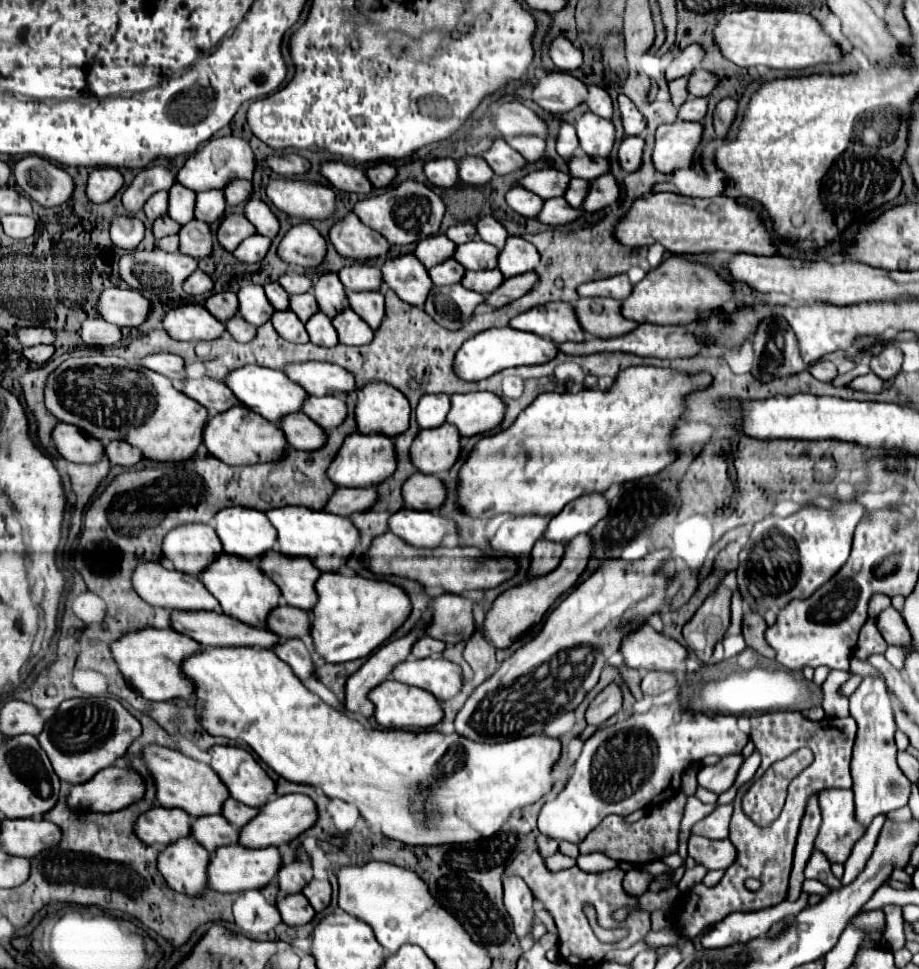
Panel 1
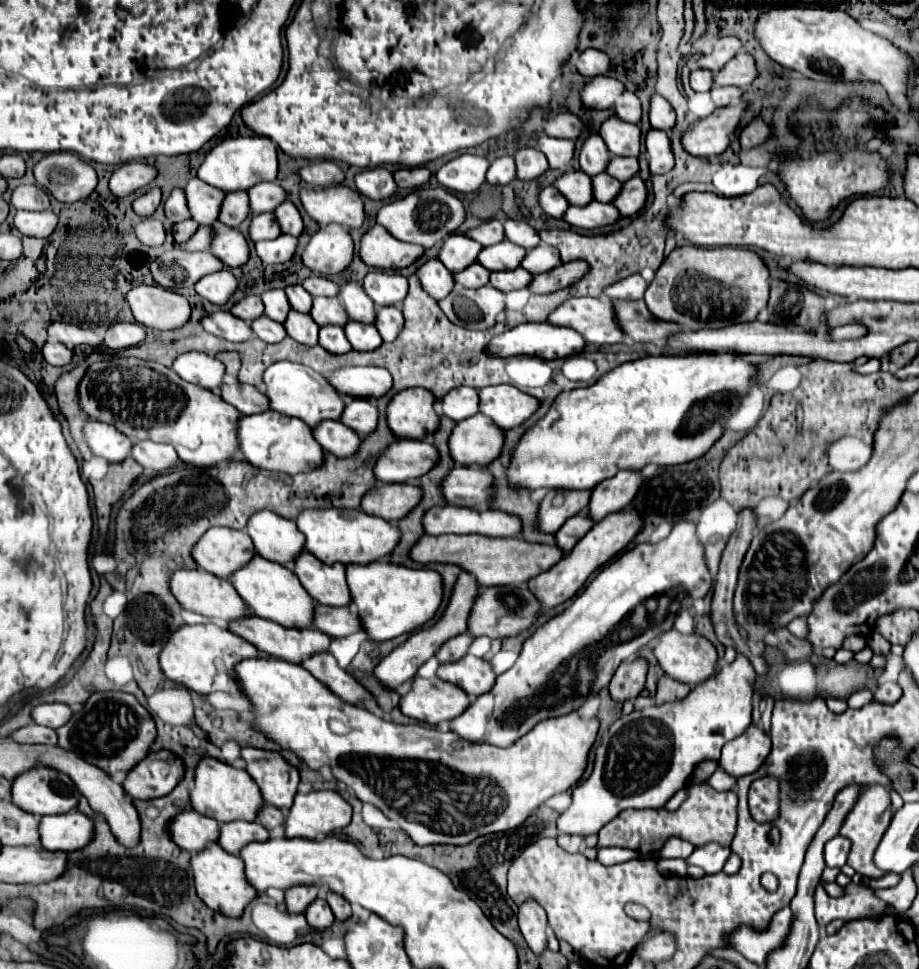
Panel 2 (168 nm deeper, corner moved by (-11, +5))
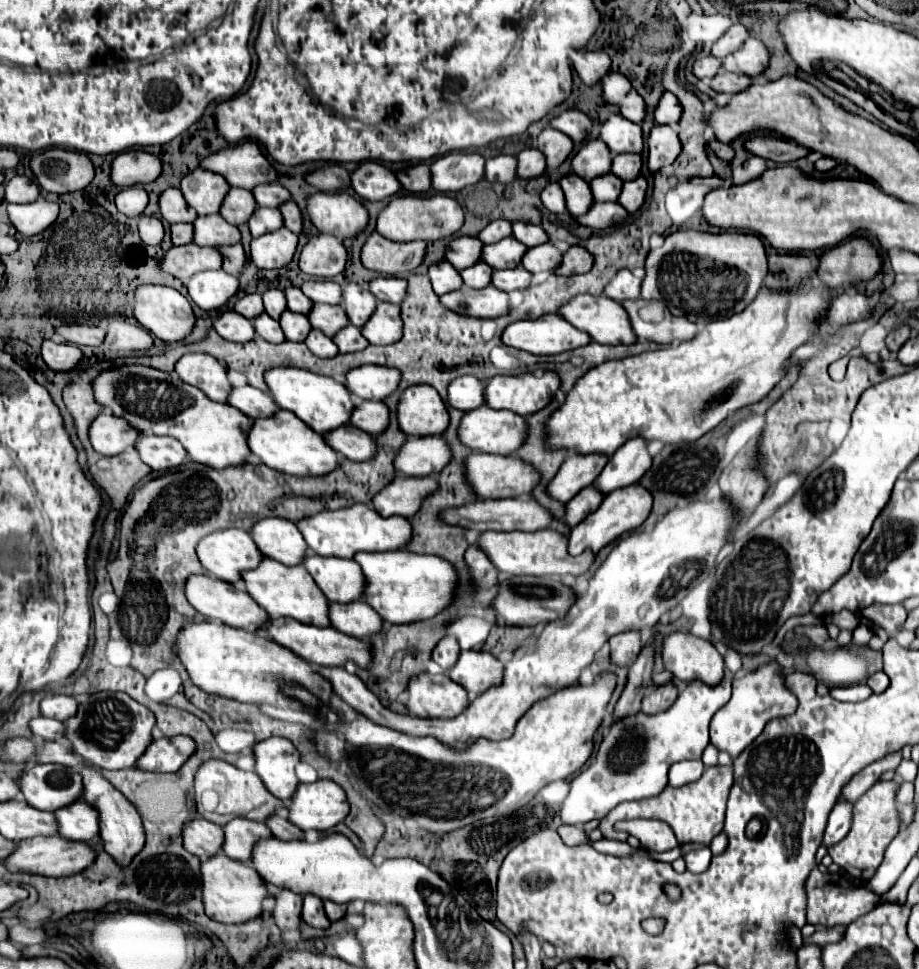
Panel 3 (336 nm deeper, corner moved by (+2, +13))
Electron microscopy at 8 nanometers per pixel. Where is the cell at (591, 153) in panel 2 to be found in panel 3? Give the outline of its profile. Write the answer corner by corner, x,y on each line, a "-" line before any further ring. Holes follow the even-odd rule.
601,138
585,142
571,160
573,172
587,182
593,180
595,176
609,172
609,166
611,166
611,152
605,146
605,142
601,142

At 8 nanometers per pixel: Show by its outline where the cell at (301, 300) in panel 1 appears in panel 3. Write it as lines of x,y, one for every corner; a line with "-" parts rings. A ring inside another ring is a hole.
313,304
307,318
309,318
313,328
319,328
329,336
333,336
337,330
341,330
341,326
347,326
347,322
349,322
345,318
345,310
341,310
339,304
335,304
335,306
331,306
331,304

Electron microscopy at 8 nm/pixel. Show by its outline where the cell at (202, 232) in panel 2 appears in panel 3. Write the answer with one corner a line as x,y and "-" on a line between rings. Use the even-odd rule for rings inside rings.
219,214
197,216
193,222
193,242
197,246
221,246
241,240
237,226
225,222

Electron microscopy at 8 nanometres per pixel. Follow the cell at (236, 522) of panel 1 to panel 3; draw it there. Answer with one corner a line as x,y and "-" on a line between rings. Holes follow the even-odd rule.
261,518
251,526
251,538
257,542
257,548
287,566
301,564
301,558
307,554
305,540
297,526
283,518

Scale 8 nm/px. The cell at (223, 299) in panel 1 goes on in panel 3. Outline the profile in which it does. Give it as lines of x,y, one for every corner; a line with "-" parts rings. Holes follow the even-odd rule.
247,294
247,296
243,296
243,298
239,298
239,300
235,302
233,310
235,310
235,312
239,312
239,314
243,314
245,318
253,320
257,314
261,314
261,312
263,312
261,296
259,296
259,294

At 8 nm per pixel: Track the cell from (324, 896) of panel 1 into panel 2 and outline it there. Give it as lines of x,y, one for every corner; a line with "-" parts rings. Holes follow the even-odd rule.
326,892
326,902
330,904
336,920
348,920
352,916
352,910
350,910
350,904
340,896
340,894
334,894
334,892

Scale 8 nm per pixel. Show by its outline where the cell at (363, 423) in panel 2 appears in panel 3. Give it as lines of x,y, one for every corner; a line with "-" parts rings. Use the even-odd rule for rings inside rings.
361,400
353,406
349,422
353,426
357,426
359,430
375,436
375,434
381,434
387,428
389,410
379,400

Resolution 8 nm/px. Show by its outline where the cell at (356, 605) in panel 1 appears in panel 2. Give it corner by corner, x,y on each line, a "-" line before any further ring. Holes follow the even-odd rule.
376,560
362,566
346,568
348,586
352,592
350,610
362,620
362,626
372,640
390,640
400,634
410,634
432,620
442,604
442,576
430,568
406,568
390,560

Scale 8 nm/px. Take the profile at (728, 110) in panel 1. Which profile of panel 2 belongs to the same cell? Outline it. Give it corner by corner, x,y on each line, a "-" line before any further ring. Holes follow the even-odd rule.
754,120
752,124
748,124
742,132
740,132
740,144
744,150
750,150
754,146
764,144
768,138
772,138
772,130
768,124
764,124
762,120

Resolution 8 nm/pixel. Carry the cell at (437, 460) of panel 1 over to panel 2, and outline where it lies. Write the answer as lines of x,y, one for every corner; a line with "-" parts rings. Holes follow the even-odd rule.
476,414
458,422
450,434
450,454
462,466
488,466
504,446
504,430
494,426
490,418

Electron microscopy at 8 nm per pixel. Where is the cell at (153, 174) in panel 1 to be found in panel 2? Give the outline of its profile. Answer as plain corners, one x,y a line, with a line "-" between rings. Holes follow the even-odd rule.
158,186
152,188
152,190
148,190
144,196
138,196
138,198
132,202
134,212
136,212
138,216
142,216
142,218
152,216
154,210
158,208
158,204
160,204
160,196
162,196
162,192
160,192

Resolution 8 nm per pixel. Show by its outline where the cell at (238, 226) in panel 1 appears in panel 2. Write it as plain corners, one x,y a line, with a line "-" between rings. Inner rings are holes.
258,214
252,218
252,224
250,224
250,236
254,242
260,242
260,240
274,240
282,234
280,226
278,226
278,220
274,218
274,214

